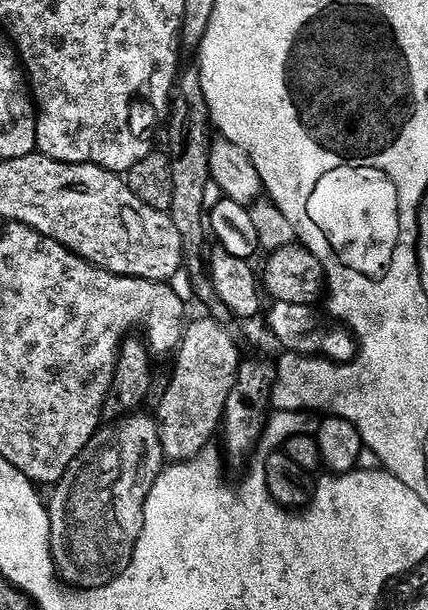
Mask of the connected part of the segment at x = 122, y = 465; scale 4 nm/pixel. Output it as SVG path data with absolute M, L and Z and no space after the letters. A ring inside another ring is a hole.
M132 414L100 427L54 485L51 500L49 496L51 557L64 585L75 590L103 588L130 569L145 522L145 502L164 467L154 415Z

